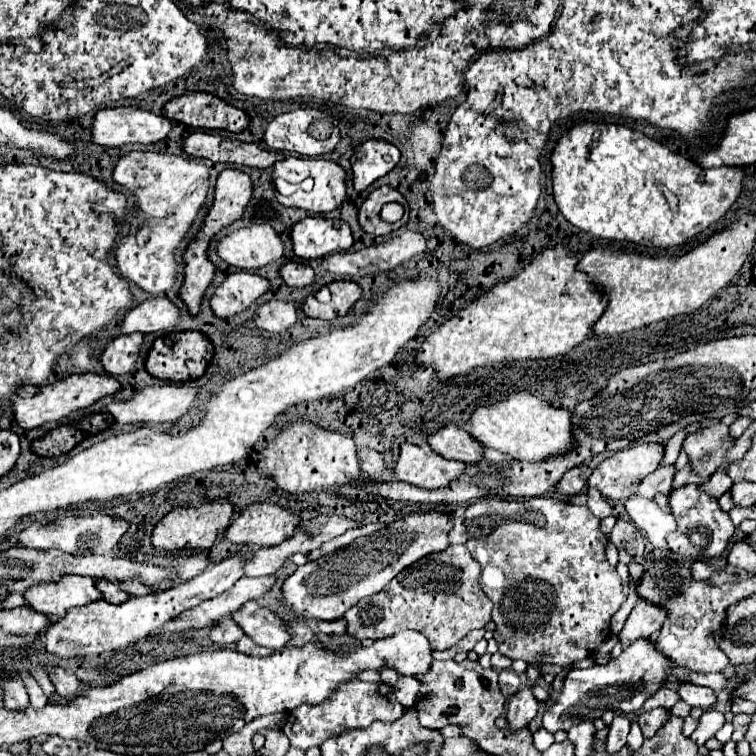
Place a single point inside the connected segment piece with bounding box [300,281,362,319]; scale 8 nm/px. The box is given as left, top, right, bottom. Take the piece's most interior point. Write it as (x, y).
(344, 294)

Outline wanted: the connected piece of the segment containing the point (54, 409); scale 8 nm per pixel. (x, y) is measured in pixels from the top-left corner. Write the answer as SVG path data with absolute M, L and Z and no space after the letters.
M82 373L82 375L68 375L68 377L60 379L60 381L40 385L40 387L22 385L10 397L10 401L12 401L12 411L14 411L14 417L16 417L18 425L22 429L32 429L32 427L40 427L42 423L48 423L48 421L58 421L58 419L70 415L74 409L88 407L88 405L96 403L98 399L102 399L106 395L114 395L118 389L120 389L118 381L112 379L110 375Z

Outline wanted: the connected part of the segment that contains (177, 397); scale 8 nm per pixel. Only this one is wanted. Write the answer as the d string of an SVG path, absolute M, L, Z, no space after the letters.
M164 383L164 385L152 385L142 391L136 391L126 401L112 401L106 405L106 411L114 417L120 425L132 425L132 423L172 423L178 421L192 405L196 397L196 391L188 383Z

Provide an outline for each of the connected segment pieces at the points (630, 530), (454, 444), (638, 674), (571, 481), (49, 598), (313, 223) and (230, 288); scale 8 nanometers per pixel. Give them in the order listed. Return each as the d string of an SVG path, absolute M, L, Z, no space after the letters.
M626 519L616 521L610 533L610 541L616 545L620 553L620 563L630 563L644 553L644 537L640 529Z
M446 425L428 437L428 445L434 453L464 463L476 463L482 459L482 445L474 441L462 427Z
M636 641L626 647L622 655L606 665L594 665L590 669L572 669L566 675L566 683L554 703L542 715L542 727L550 733L568 731L572 725L580 721L594 721L602 717L604 711L612 709L616 713L636 713L642 709L644 701L652 697L668 679L668 669L672 661L662 657L658 649L654 649L652 641Z
M578 465L578 467L568 469L564 473L562 481L556 485L556 491L562 495L576 495L582 487L586 487L590 473L592 473L592 469L588 465Z
M72 573L62 575L62 579L56 583L32 585L22 593L22 597L34 611L54 617L62 617L62 613L66 613L66 609L70 607L88 605L92 601L102 599L98 589L94 589L92 577Z
M306 217L290 227L290 241L296 257L316 259L336 251L348 251L354 243L344 221L326 217Z
M246 271L232 273L224 279L220 287L216 287L210 299L210 309L218 317L232 317L248 309L268 289L270 289L268 281L260 275L252 275Z

